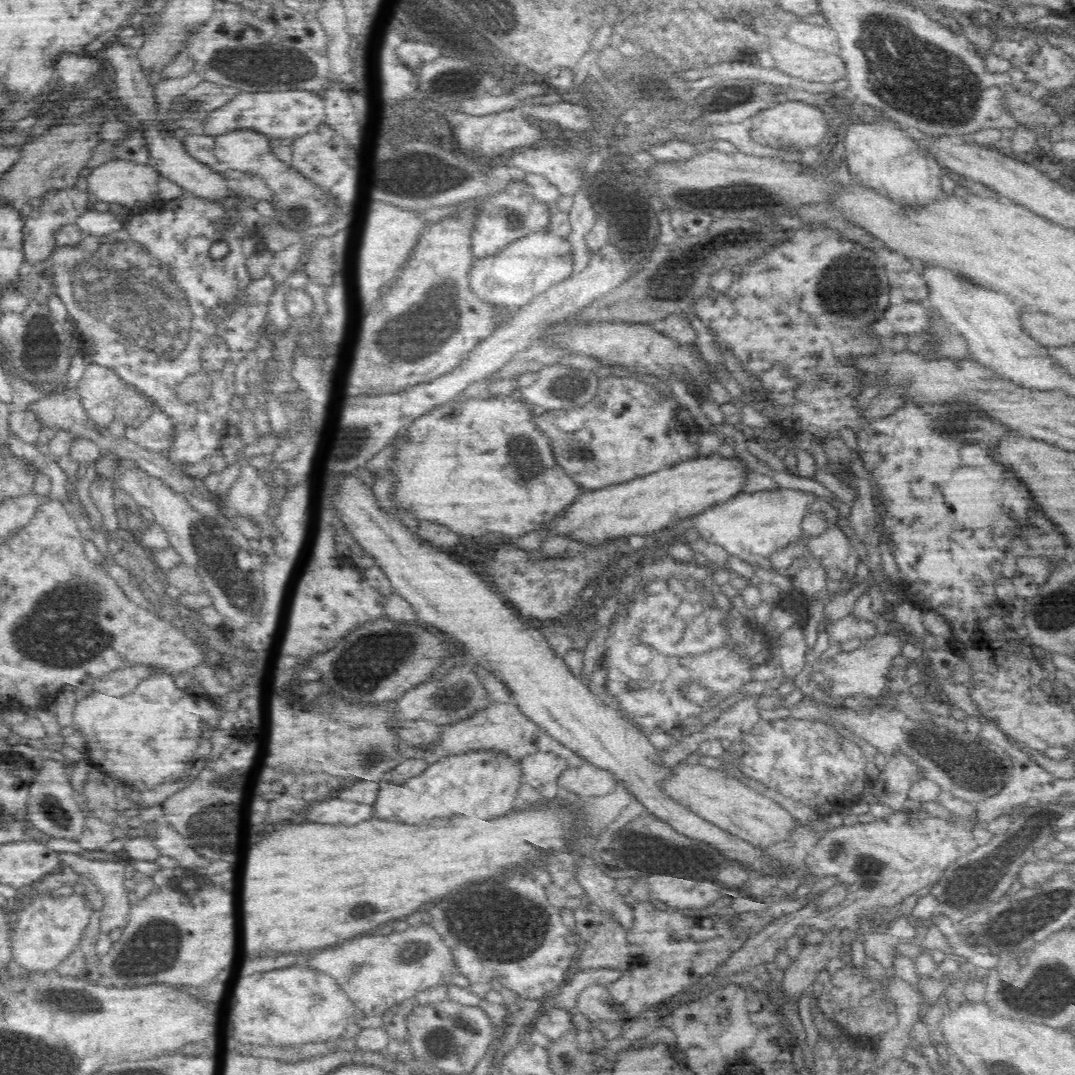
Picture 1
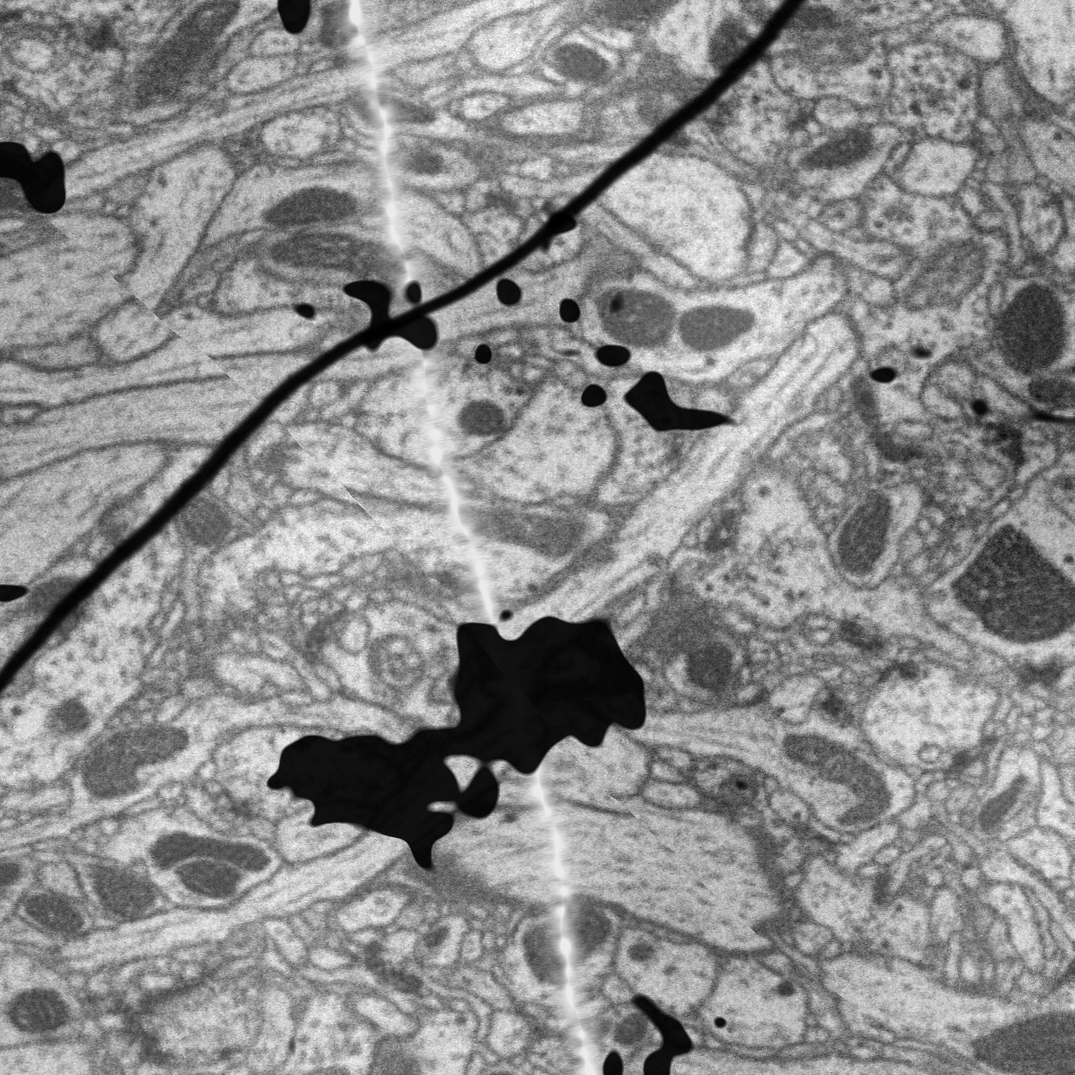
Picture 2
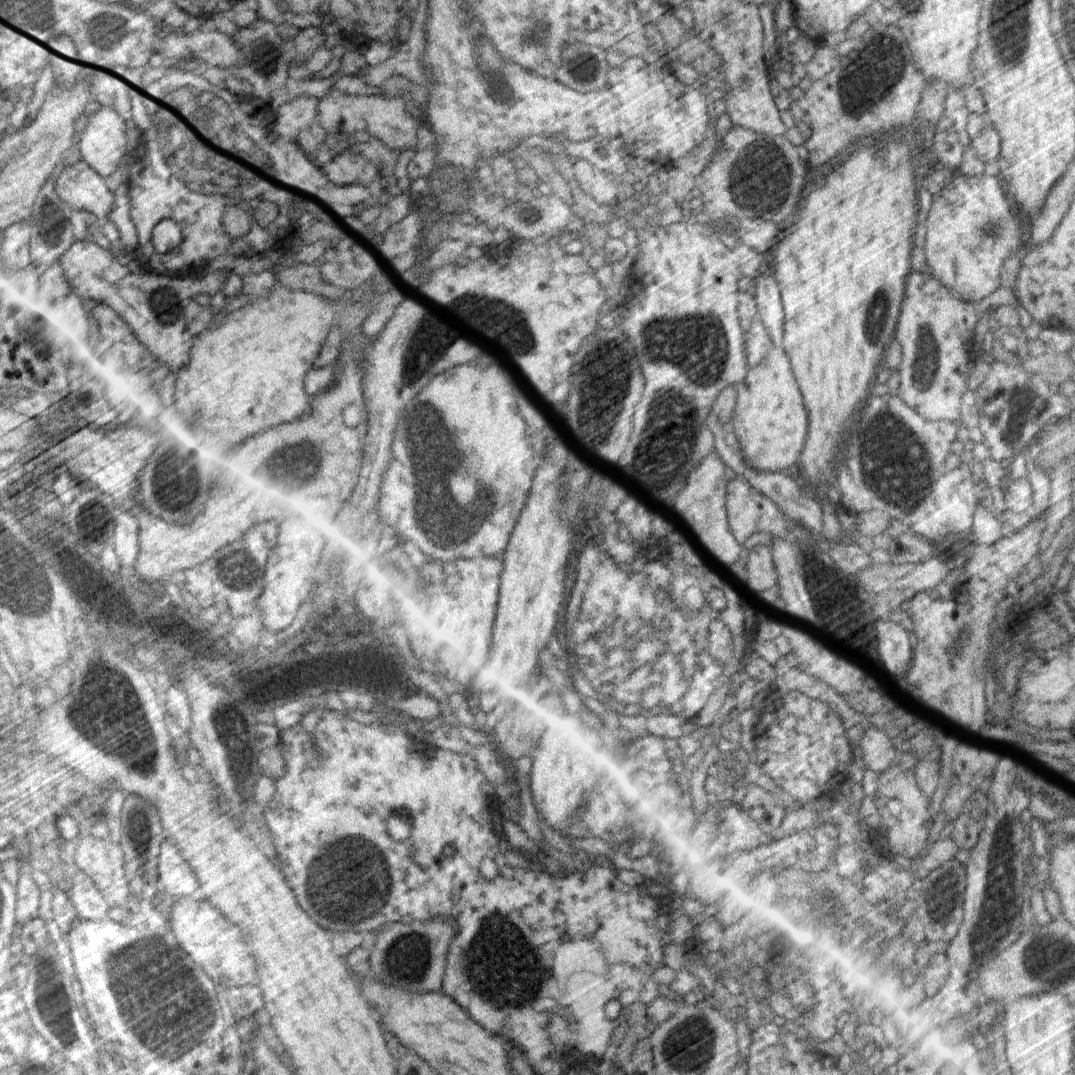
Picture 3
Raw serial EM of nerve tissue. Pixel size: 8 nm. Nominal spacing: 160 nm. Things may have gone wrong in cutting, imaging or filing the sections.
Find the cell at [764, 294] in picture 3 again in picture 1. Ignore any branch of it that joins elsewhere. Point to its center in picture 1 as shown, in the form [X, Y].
[337, 812]

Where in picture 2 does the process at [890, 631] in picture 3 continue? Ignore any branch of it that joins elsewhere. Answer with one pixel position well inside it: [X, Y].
[380, 909]

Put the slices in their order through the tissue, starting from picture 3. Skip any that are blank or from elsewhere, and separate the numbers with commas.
3, 1, 2

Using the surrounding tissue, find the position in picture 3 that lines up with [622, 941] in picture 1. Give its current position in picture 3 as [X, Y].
[936, 585]

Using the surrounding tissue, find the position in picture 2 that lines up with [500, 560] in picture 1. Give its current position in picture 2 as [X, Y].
[555, 534]

